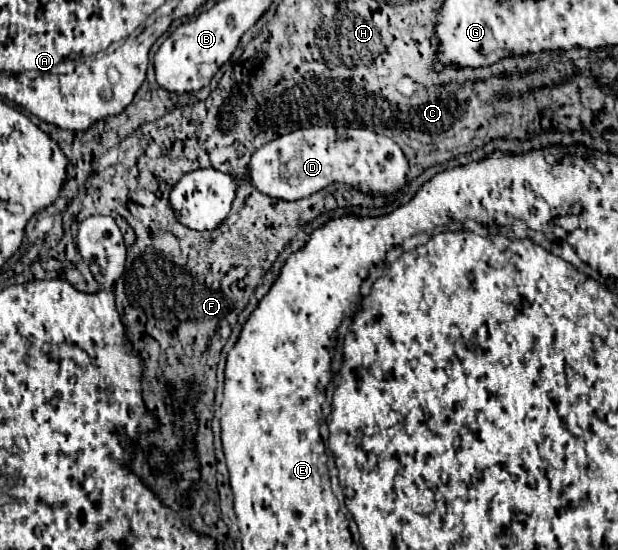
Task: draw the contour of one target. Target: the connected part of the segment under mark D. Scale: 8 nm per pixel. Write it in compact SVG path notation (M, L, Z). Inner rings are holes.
M308 127L282 135L280 139L260 147L252 155L248 175L258 191L284 201L310 197L332 181L346 183L366 195L388 197L406 185L408 159L390 137L368 129Z

